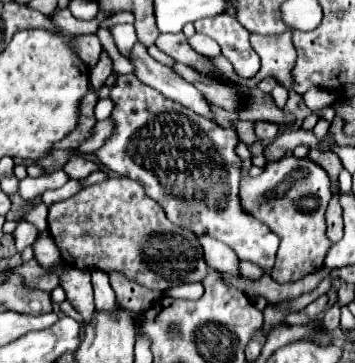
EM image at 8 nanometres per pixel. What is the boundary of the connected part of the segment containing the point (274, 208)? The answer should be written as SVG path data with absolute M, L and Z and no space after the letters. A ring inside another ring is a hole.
M288 154L282 160L270 162L256 178L244 176L240 182L240 200L244 200L244 208L248 208L252 216L260 218L260 222L272 228L272 232L280 238L272 280L280 284L296 282L322 268L324 256L332 246L326 238L324 220L324 212L330 202L330 178L322 166L308 156L296 158Z

